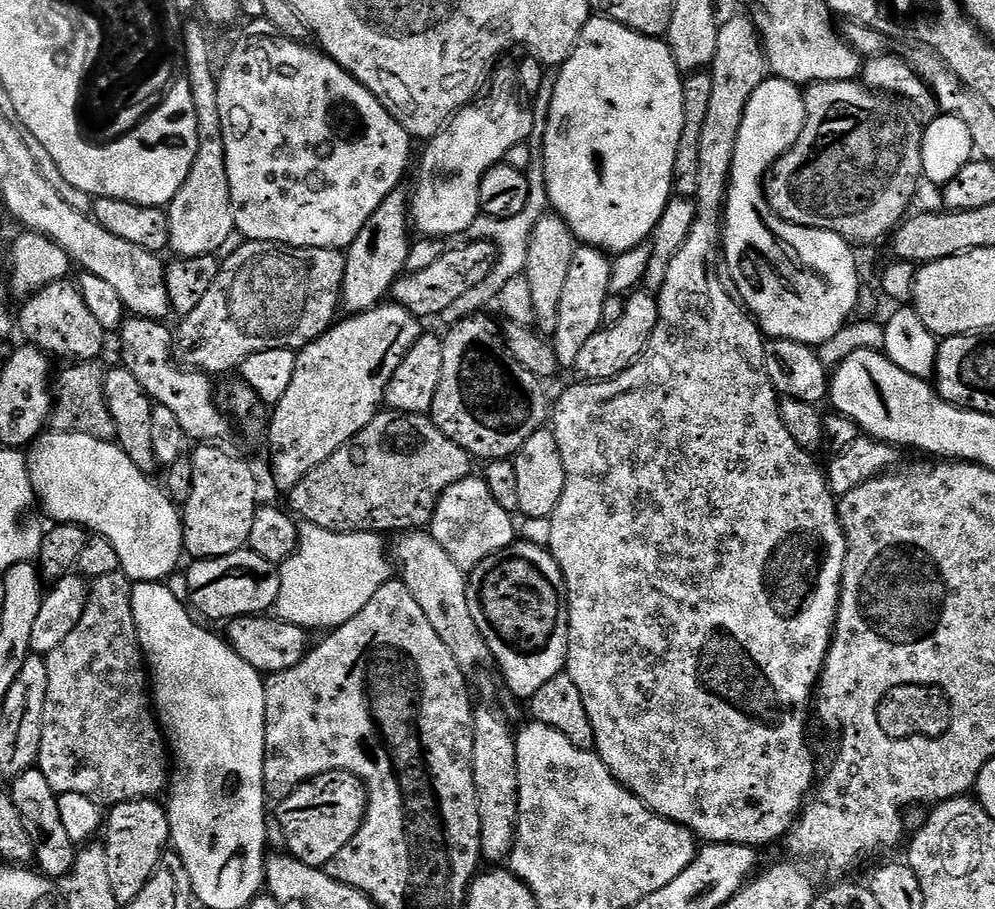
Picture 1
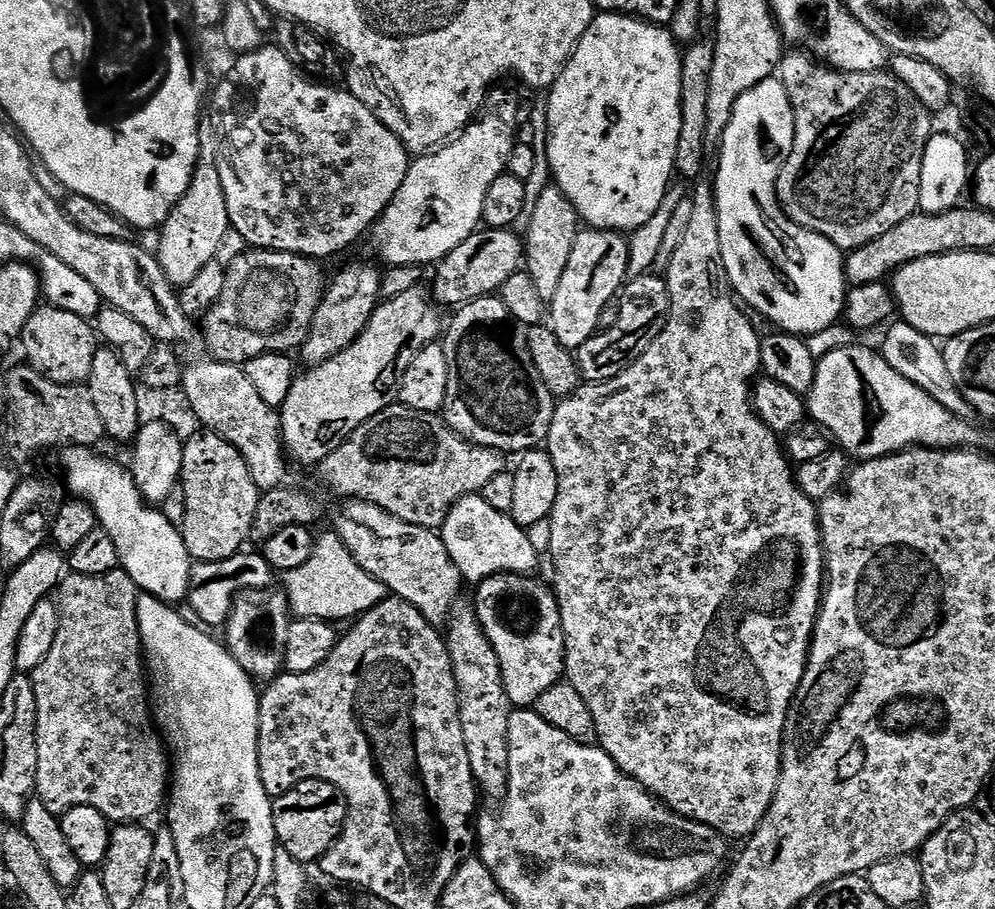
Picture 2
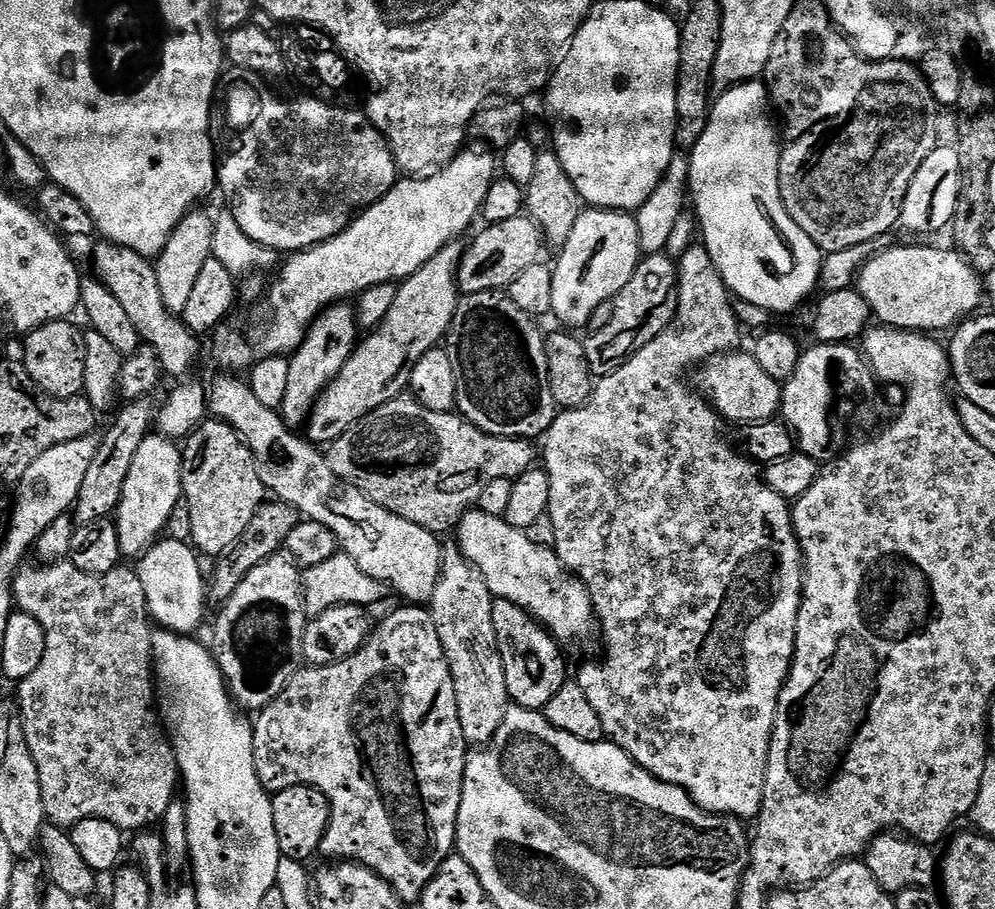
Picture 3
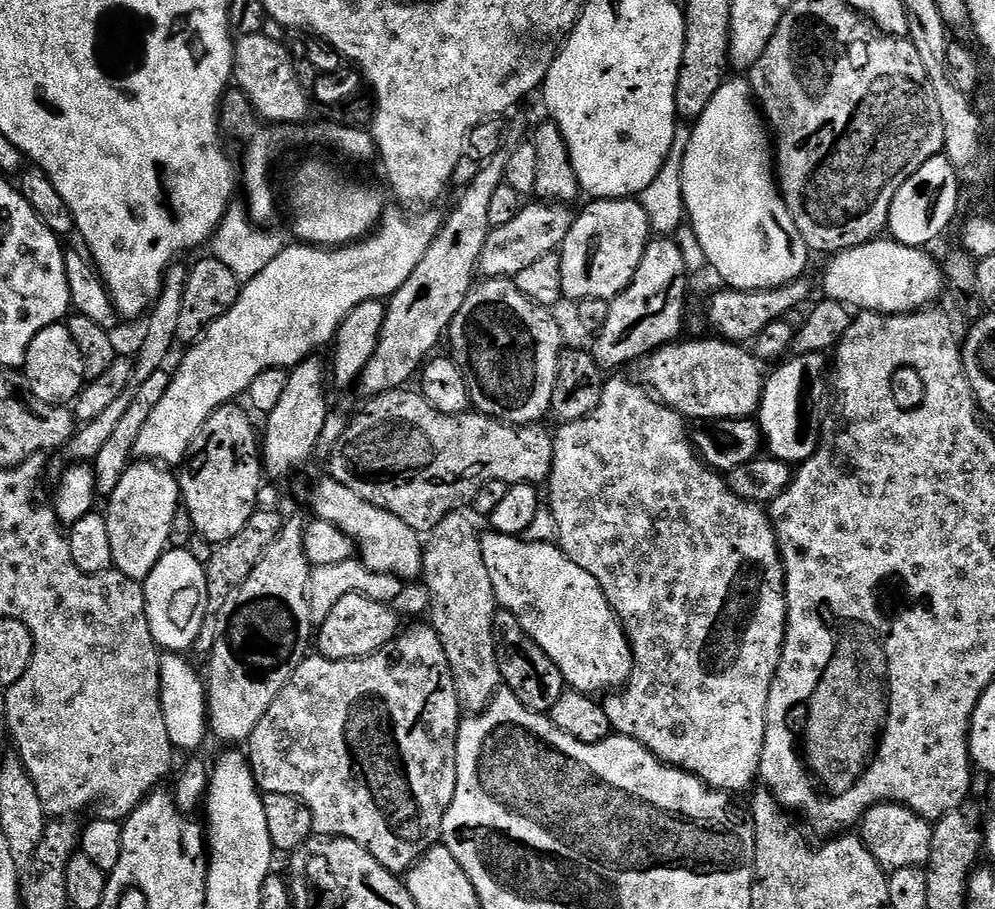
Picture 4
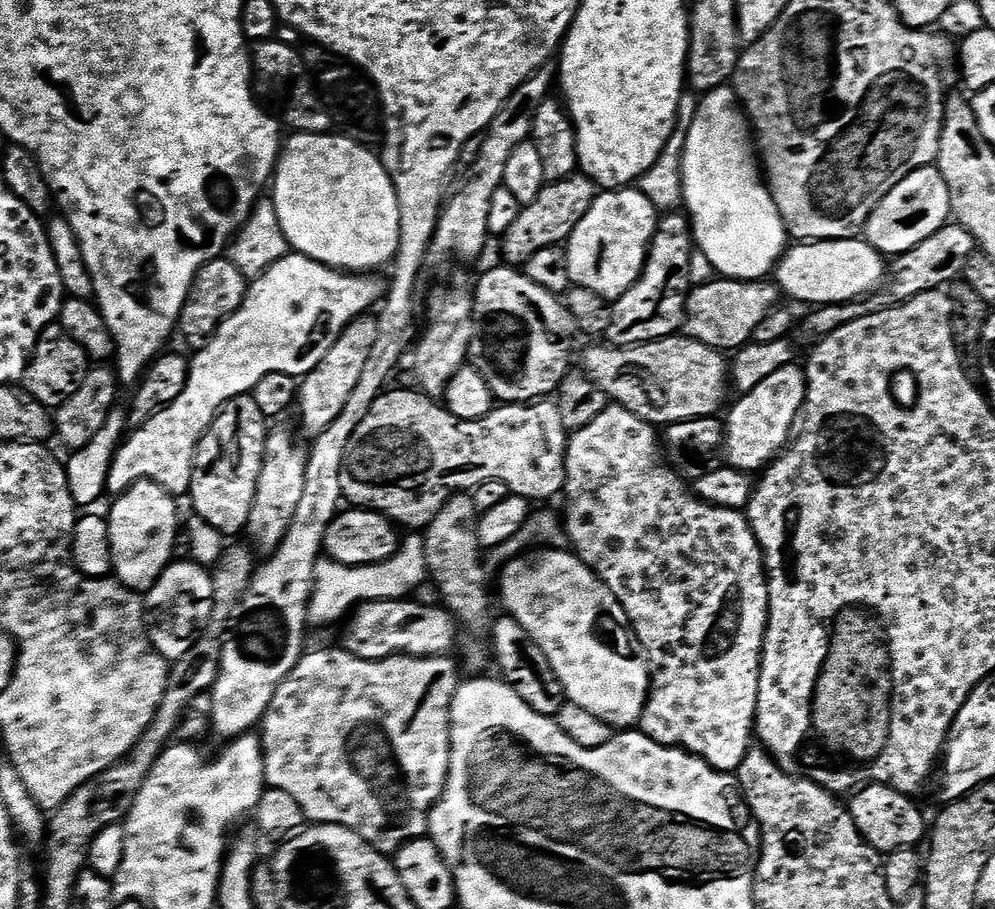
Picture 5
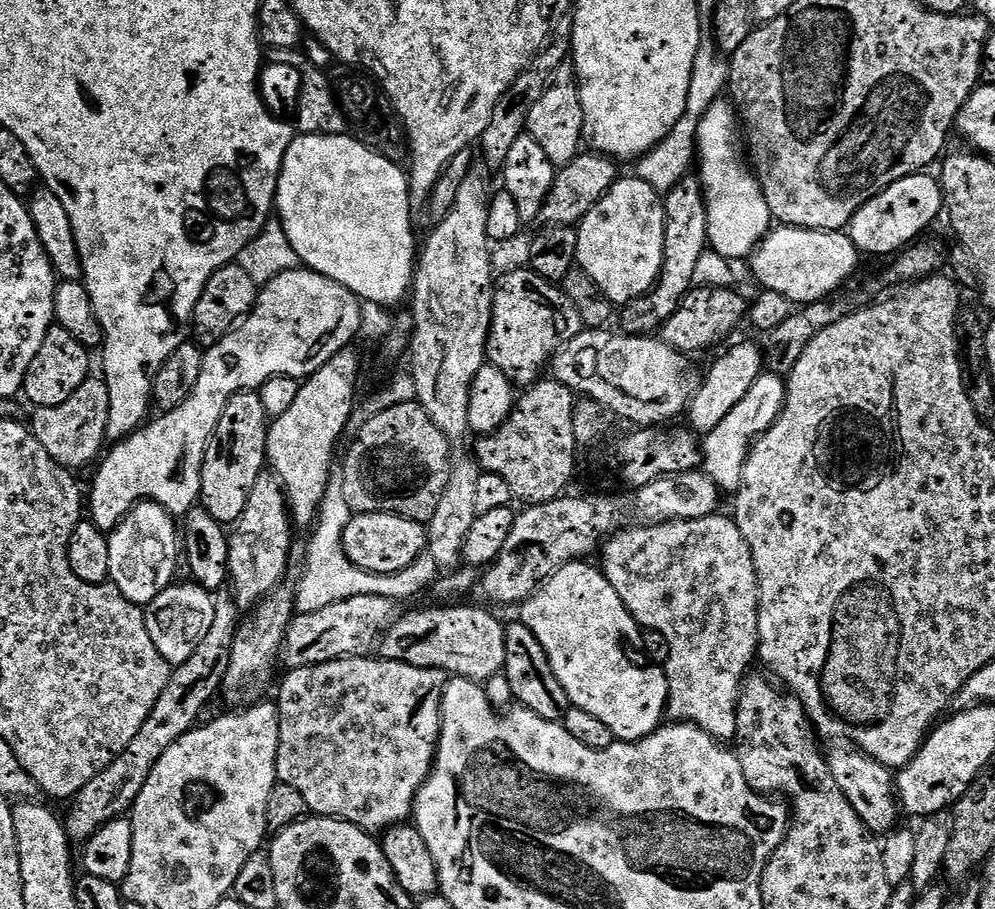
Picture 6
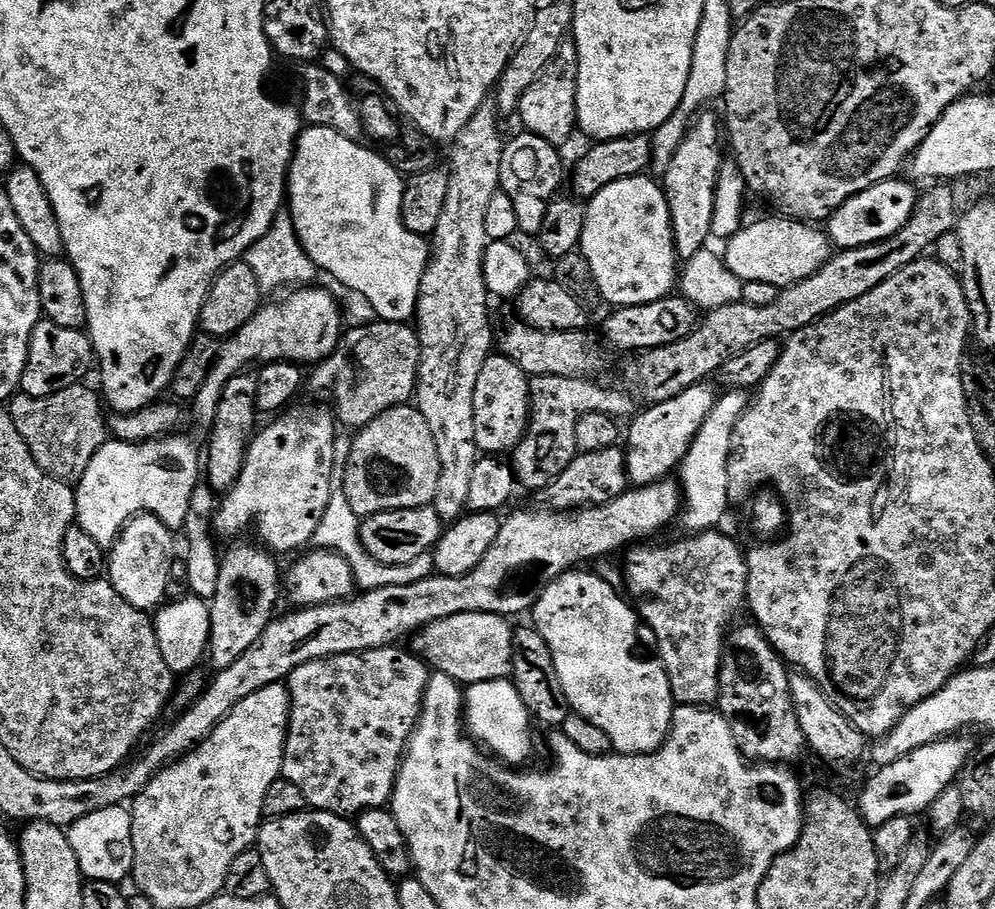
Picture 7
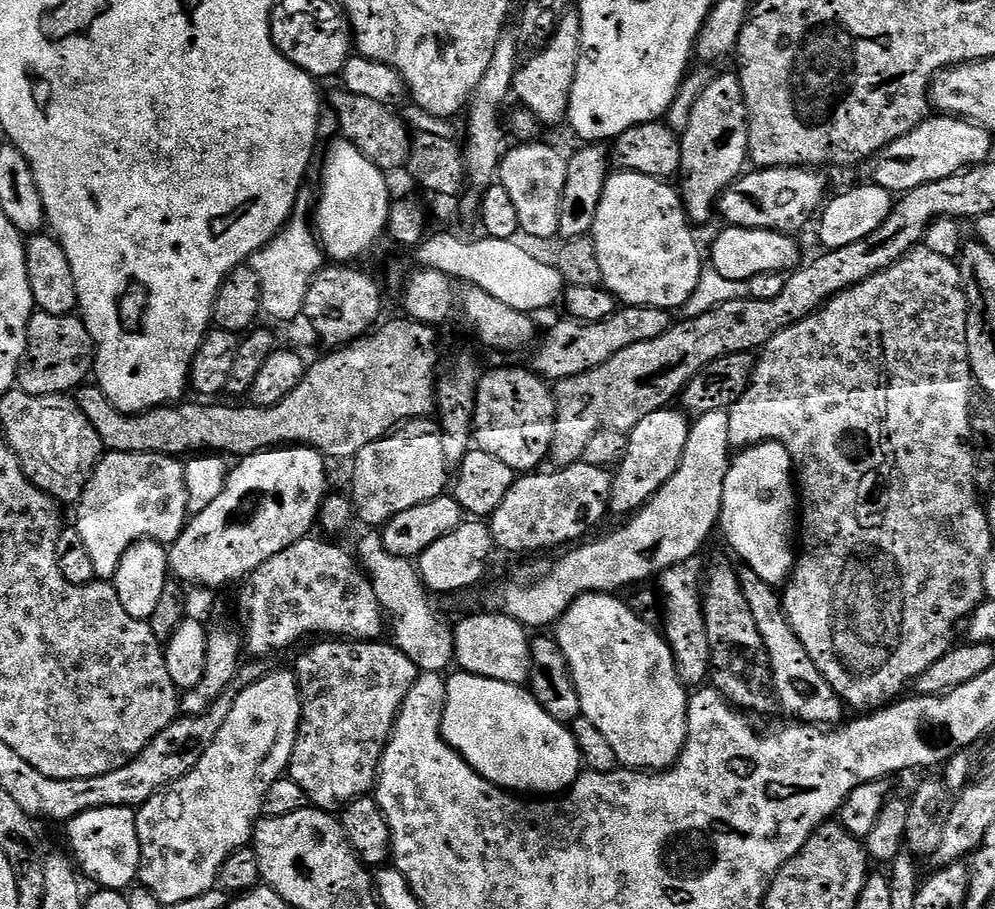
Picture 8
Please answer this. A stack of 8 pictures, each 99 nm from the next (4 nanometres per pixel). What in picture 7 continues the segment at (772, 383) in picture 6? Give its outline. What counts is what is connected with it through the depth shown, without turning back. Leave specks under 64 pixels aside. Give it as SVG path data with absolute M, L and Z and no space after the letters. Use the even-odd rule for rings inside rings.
M728 390L717 399L714 410L702 422L702 430L694 438L686 458L678 469L678 483L684 493L682 524L692 534L704 534L724 516L728 508L728 459L732 456L732 432L748 409L750 396L744 390Z

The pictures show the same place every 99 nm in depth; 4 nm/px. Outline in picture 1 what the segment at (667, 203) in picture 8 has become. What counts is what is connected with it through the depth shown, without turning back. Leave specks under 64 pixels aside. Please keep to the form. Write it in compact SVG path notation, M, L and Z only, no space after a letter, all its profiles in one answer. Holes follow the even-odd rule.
M587 246L577 247L574 262L570 262L570 270L566 277L566 287L562 290L562 302L558 312L558 330L550 337L552 349L561 369L575 369L578 354L595 332L600 331L604 324L602 306L606 306L606 298L612 292L612 260L609 253L598 248Z

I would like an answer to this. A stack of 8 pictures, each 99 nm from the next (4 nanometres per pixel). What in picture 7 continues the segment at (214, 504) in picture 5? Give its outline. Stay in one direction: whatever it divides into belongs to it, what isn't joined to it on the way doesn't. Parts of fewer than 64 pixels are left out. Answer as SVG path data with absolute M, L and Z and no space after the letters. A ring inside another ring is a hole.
M241 374L226 382L216 407L216 423L210 428L212 441L208 444L208 456L206 452L206 484L220 494L232 488L242 474L244 455L248 452L249 443L258 428L258 423L256 424L258 382L255 375L248 375Z

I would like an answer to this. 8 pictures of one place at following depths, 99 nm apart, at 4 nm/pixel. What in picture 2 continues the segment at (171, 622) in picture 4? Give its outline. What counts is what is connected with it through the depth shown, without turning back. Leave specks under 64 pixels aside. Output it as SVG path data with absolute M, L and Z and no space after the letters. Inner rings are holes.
M68 446L63 449L60 464L68 471L66 488L73 497L92 505L99 527L114 538L118 546L120 567L136 583L141 593L157 596L173 606L188 595L193 559L184 545L184 533L166 518L159 507L144 499L136 480L127 467L115 464L88 446Z

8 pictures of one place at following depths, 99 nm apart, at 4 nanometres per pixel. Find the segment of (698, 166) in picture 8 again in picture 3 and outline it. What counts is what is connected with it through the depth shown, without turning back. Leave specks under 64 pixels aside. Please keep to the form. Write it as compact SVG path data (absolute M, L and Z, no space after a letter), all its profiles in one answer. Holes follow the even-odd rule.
M667 254L644 256L641 259L630 282L626 282L626 286L622 286L616 295L614 318L610 318L606 330L591 333L584 340L586 358L590 362L593 377L609 376L634 354L638 354L642 346L654 342L654 338L658 338L666 326L670 326L678 306L677 271L677 261Z

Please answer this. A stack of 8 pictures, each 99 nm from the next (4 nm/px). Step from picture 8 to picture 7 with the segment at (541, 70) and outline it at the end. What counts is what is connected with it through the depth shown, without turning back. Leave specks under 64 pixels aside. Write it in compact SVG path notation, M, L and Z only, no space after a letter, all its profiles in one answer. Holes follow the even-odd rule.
M566 38L558 50L558 54L538 74L538 78L531 83L530 90L522 94L522 102L518 113L523 131L532 132L538 138L546 138L546 142L557 146L577 135L578 125L576 123L576 99L578 98L578 50L576 42Z

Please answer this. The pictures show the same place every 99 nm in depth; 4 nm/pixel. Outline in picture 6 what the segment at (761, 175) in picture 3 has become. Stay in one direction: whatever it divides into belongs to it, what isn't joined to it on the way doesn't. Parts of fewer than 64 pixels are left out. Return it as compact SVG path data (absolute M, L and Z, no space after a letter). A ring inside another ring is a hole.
M721 98L713 102L710 110L706 110L696 135L698 168L700 164L698 183L708 212L708 243L711 251L733 262L739 262L743 256L744 259L751 257L774 224L772 211L766 206L766 198L760 189L760 181L742 156L740 161L736 153L736 132L738 136L735 107L727 99Z

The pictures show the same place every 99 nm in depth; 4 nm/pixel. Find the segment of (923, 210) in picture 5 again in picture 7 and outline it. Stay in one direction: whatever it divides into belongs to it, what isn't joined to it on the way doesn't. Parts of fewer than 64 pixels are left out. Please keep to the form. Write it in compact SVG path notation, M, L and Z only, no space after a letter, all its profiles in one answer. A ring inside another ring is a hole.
M900 179L883 180L880 184L870 186L870 190L862 190L862 194L850 198L839 210L832 213L827 221L826 231L837 249L857 248L870 242L882 242L890 238L890 234L898 234L898 230L906 226L916 209L918 188L915 188L915 183L907 184Z

